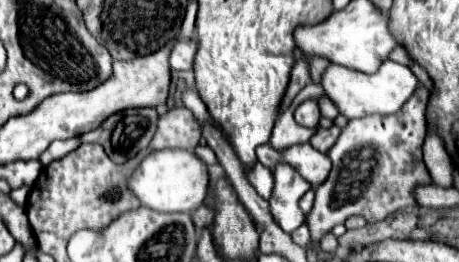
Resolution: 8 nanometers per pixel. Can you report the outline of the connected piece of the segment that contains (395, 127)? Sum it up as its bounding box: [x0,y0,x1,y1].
[306,86,432,244]

